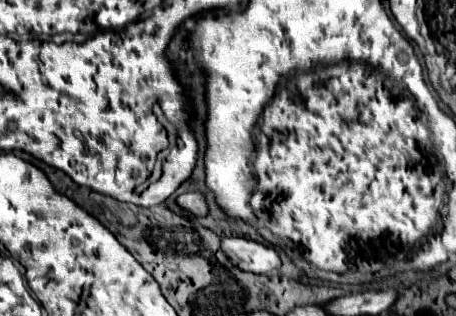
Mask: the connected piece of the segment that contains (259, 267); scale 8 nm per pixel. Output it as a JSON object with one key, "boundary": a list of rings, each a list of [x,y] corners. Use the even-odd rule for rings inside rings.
{"boundary":[[[221,238],[221,250],[239,270],[245,270],[245,272],[271,274],[281,266],[281,260],[275,248],[263,246],[247,238]]]}

